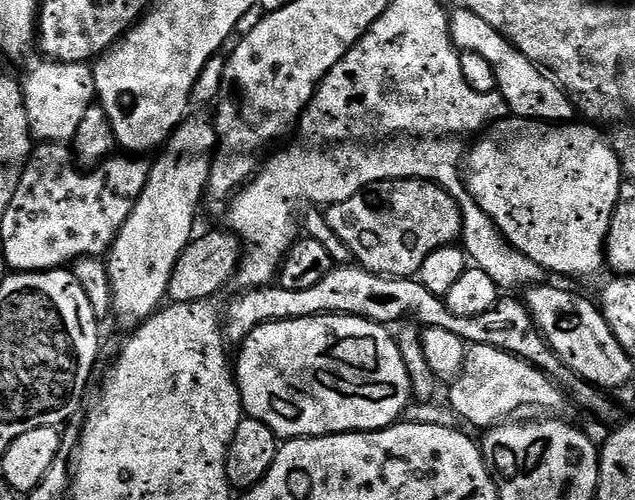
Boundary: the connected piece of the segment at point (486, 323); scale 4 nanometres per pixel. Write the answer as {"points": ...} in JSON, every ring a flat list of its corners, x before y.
{"points":[[334,266,330,270,330,274,326,274,326,278,322,278,322,282,318,282,306,290,286,290,279,286,269,286,267,288,244,290,239,294,241,296,234,297,229,302,228,309,225,307,222,312,224,339,232,346,239,346,258,325,265,324,271,320,297,320,307,316,357,316,363,320,369,320,375,324,385,326,396,326,409,320,424,328,437,327,441,330,448,330,450,334,456,334,458,338,462,338,465,344,469,346,474,344,478,346,494,346,506,354,514,354,518,358,530,362,530,366,542,370,551,380,555,380,571,399,573,396,582,407,590,408,594,415,604,416,608,412,608,404,604,401,605,393,601,389,588,384,582,377,574,375,560,361,558,354,554,354,554,350,548,345,546,338,538,330,534,318,528,312,527,303,523,299,508,300,508,298,502,298,493,308,486,310,486,314,459,316,458,314,450,314,450,310,444,305,443,299,430,294,430,290,426,290,426,286,422,286,419,279,406,276,379,276,359,266]]}

